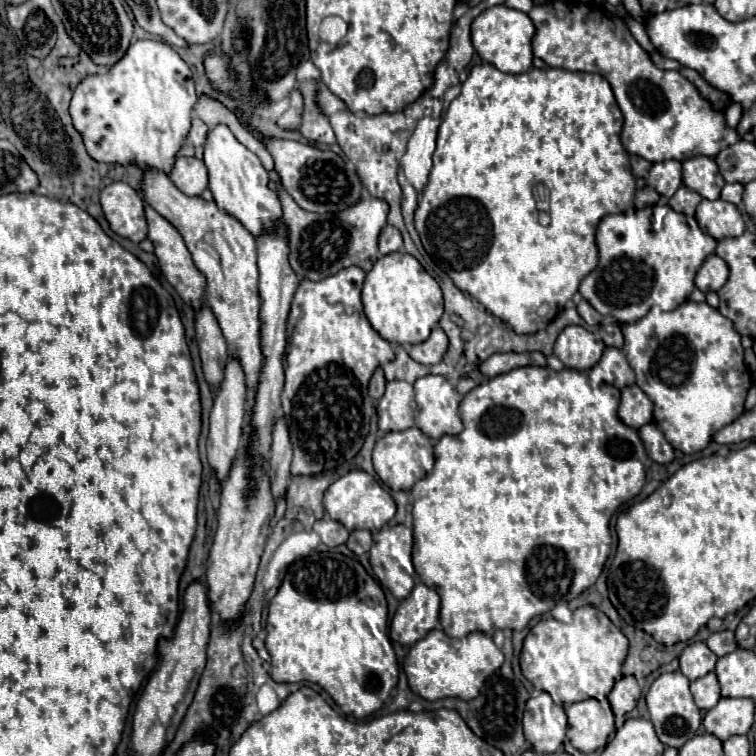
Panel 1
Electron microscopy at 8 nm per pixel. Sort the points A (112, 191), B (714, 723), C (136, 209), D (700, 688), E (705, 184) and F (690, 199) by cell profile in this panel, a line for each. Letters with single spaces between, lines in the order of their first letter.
A C
B
D
E
F

